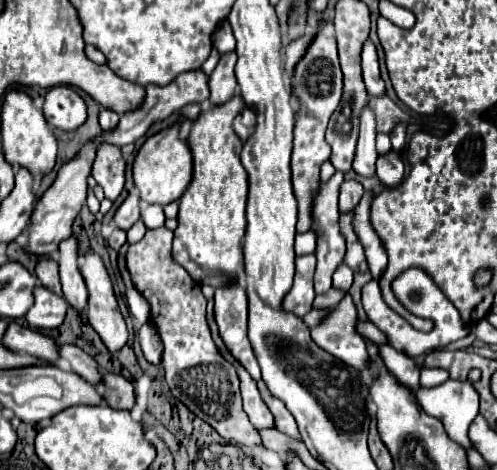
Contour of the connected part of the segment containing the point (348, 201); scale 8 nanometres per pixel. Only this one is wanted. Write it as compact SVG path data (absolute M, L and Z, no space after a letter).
M350 179L350 181L344 181L340 185L340 211L350 211L362 197L364 193L364 187L360 181L356 179Z

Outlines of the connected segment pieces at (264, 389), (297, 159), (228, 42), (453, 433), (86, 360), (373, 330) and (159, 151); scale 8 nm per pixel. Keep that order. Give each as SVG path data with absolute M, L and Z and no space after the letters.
M261 379L257 382L257 387L260 389L260 395L264 399L264 403L268 405L268 409L272 411L274 419L276 419L276 429L282 431L284 435L288 437L294 437L294 439L300 439L298 435L298 427L296 427L296 421L292 419L290 411L284 407L284 403L280 403L280 399L276 399L274 395L270 395L268 387L264 385L264 381Z
M320 31L314 35L304 57L296 63L292 75L292 101L296 101L296 123L293 130L291 154L291 174L294 195L298 199L298 233L306 233L312 227L312 205L316 191L320 187L320 165L330 159L328 143L324 141L324 131L330 115L342 97L342 71L338 65L336 41L324 37Z
M222 21L222 23L216 27L216 31L214 31L214 35L212 35L212 41L214 41L214 47L216 47L220 53L234 51L236 41L232 39L232 29L228 27L226 21Z
M472 369L466 381L448 379L446 383L442 383L442 385L438 385L438 387L432 387L432 389L428 389L428 387L412 389L412 387L408 387L408 385L404 385L404 387L410 389L410 391L416 395L420 407L422 407L428 415L432 415L432 417L436 417L436 419L442 421L448 437L450 437L452 441L456 441L460 447L464 447L464 451L468 451L468 449L474 449L474 443L472 443L470 437L468 437L468 427L470 427L470 423L474 421L474 417L478 415L478 393L474 391L473 383L480 379L480 377L481 371L479 369Z
M60 343L58 345L58 353L60 353L60 359L64 363L68 363L74 373L84 377L88 383L94 383L94 385L100 383L98 365L96 365L96 361L88 353L84 353L76 345L68 345L68 343Z
M358 319L356 330L365 339L370 339L378 344L388 344L386 335L371 322L363 322Z
M178 127L160 131L144 141L132 165L132 177L136 189L140 191L140 199L146 203L156 203L164 207L180 199L192 177L192 155L188 145L178 137Z

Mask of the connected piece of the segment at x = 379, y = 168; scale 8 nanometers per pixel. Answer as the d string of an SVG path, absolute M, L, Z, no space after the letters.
M390 151L388 155L379 155L376 163L375 176L386 187L398 187L404 181L404 163L400 153Z

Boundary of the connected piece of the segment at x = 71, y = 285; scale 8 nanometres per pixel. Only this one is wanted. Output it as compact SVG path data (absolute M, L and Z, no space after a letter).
M74 237L60 243L60 281L64 299L68 305L76 311L82 311L86 307L86 285L78 271L78 241Z

